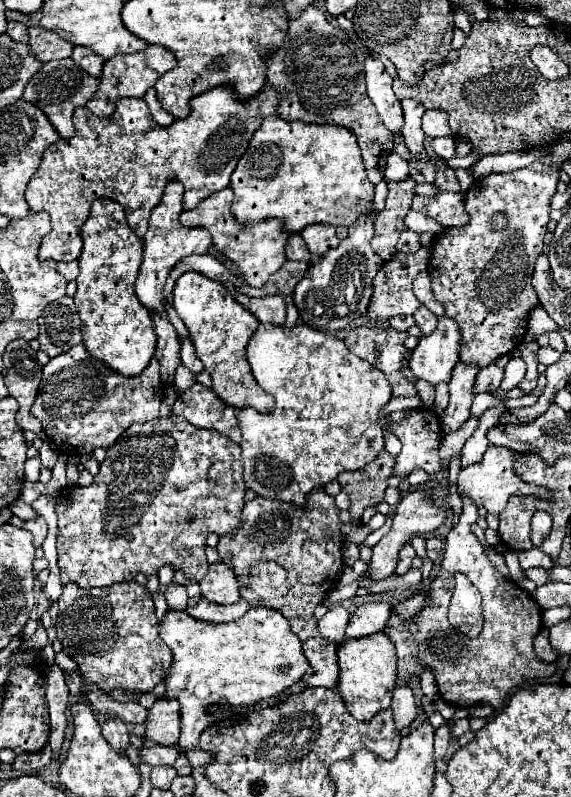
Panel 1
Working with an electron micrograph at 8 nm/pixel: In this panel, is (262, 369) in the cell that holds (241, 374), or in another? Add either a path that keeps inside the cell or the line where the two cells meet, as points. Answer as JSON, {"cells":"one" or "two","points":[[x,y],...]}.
{"cells":"two","points":[[274,407],[275,401],[273,396],[257,384],[246,357],[247,344],[257,330]]}

